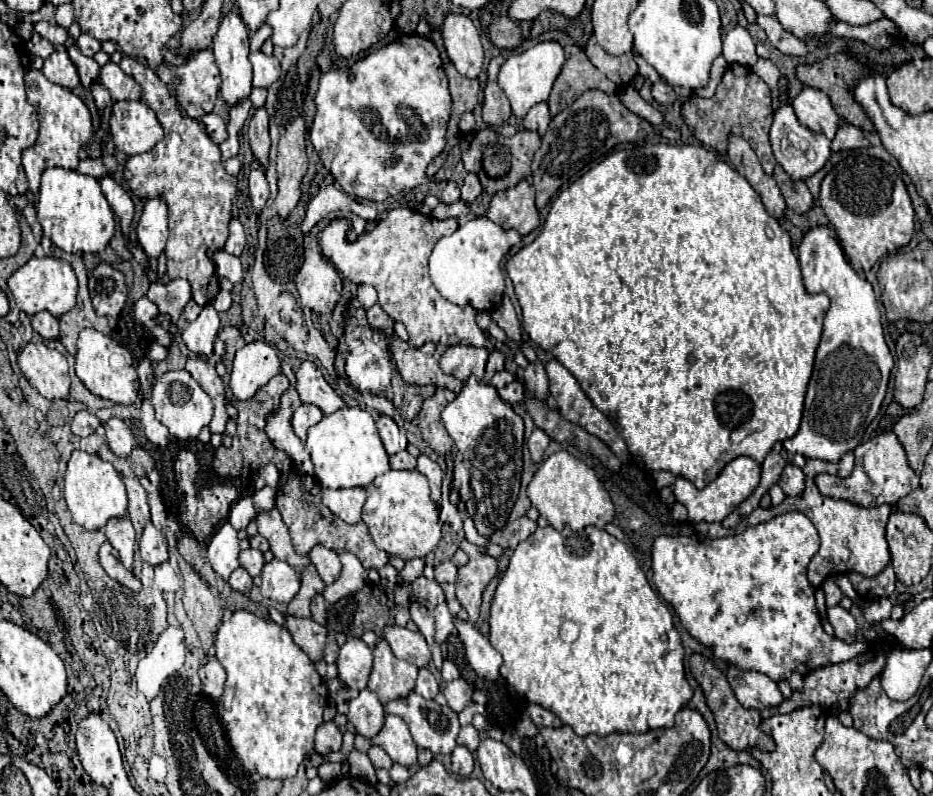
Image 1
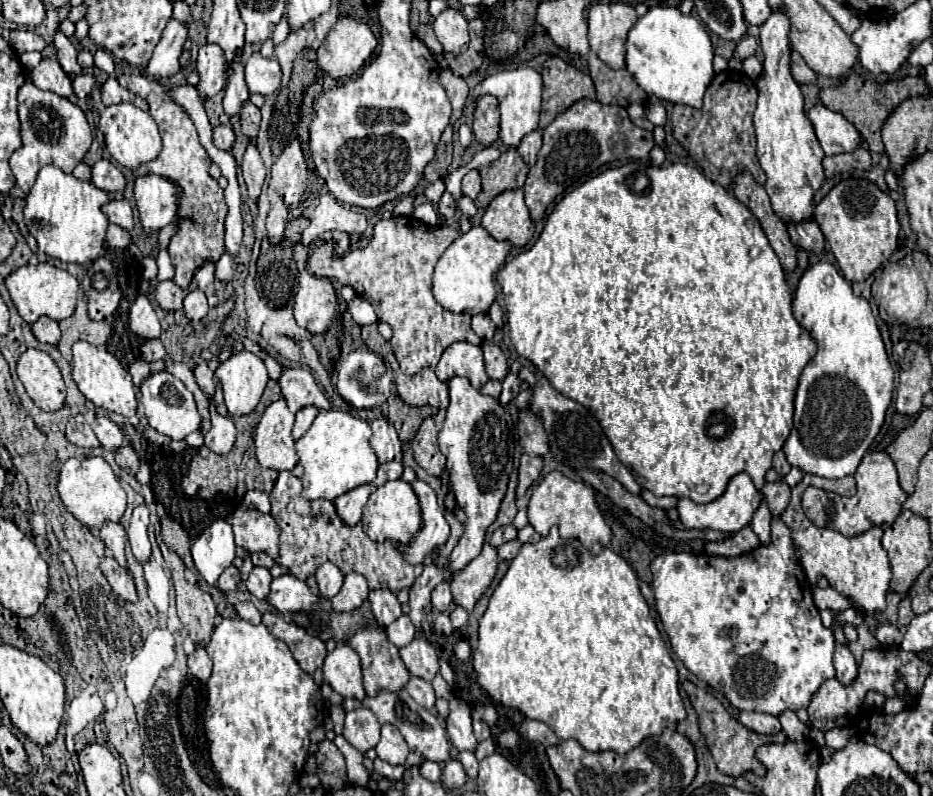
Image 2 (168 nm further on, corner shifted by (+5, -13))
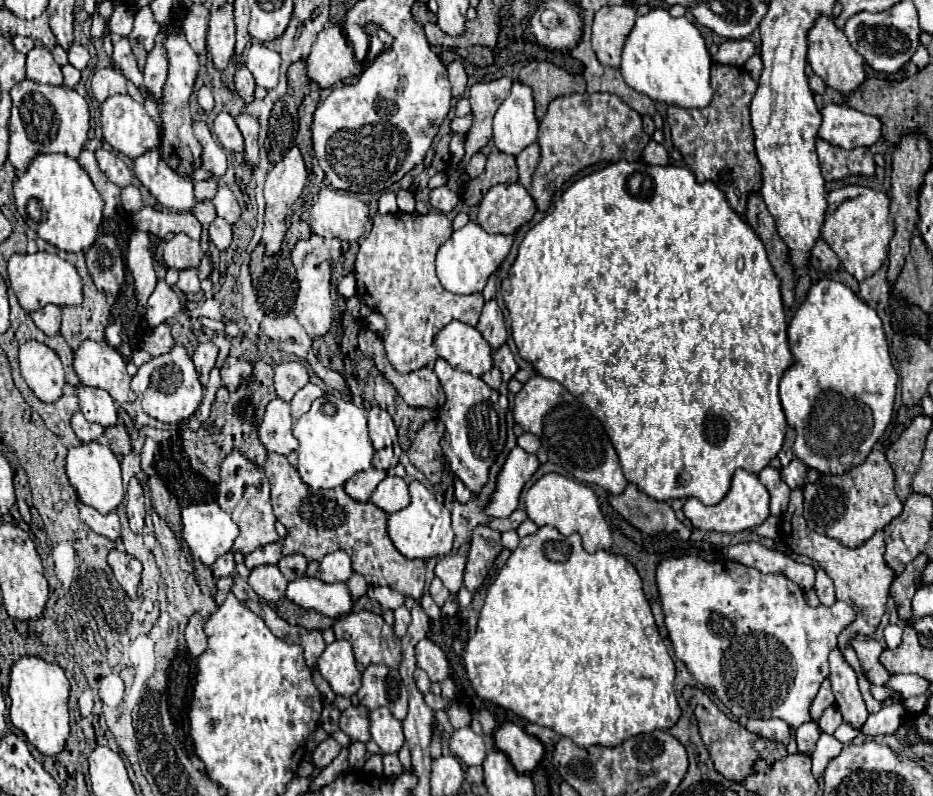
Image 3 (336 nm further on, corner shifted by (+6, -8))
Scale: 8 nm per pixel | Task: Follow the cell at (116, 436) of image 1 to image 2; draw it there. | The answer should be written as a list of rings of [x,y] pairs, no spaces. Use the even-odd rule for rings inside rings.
[[[96,414],[94,422],[92,422],[92,428],[94,428],[94,434],[98,436],[104,450],[116,452],[124,444],[122,430],[112,420],[108,420],[106,414]]]

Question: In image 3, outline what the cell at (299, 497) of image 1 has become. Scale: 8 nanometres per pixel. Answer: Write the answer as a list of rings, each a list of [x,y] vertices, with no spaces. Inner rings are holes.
[[[269,453],[267,461],[265,461],[265,475],[271,483],[271,503],[273,503],[273,513],[275,517],[287,527],[289,535],[283,541],[283,553],[291,555],[291,553],[303,553],[309,561],[321,561],[321,557],[325,557],[327,553],[333,553],[337,549],[345,549],[353,559],[353,569],[357,573],[361,573],[365,577],[365,581],[369,585],[391,585],[393,589],[397,589],[399,593],[403,593],[405,597],[421,597],[425,586],[425,561],[423,559],[407,559],[403,557],[393,541],[387,535],[387,513],[383,509],[379,509],[377,505],[373,505],[371,501],[355,501],[351,499],[343,487],[337,489],[329,489],[329,491],[315,491],[309,489],[309,485],[305,485],[297,473],[297,469],[293,465],[289,465],[285,455],[279,453]]]

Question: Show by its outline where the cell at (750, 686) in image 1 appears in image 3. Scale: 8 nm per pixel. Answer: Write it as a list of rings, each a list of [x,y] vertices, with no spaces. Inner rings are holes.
[[[749,719],[747,725],[745,725],[751,733],[763,737],[763,739],[769,739],[769,741],[779,741],[783,745],[789,743],[791,739],[791,727],[781,721],[781,719]]]

